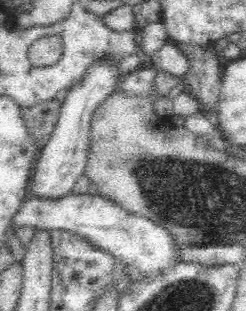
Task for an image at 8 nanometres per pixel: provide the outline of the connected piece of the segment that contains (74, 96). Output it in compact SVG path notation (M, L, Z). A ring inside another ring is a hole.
M98 60L88 67L84 77L70 87L61 103L59 118L50 139L42 147L36 167L30 177L29 193L37 197L64 197L71 193L76 180L85 171L89 145L91 143L91 123L97 108L113 95L121 78L117 75L117 63Z

